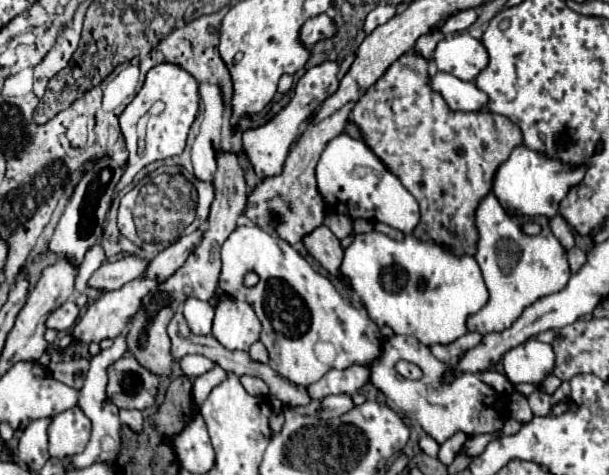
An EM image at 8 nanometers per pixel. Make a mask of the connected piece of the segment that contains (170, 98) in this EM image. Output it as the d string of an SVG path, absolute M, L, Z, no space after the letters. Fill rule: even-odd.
M162 62L158 66L154 66L144 80L144 86L140 88L140 92L134 96L134 100L124 108L122 116L120 116L120 130L126 142L126 150L128 150L128 164L122 176L122 184L130 184L132 178L148 164L156 162L156 160L166 160L172 158L176 154L182 154L184 146L186 146L186 138L188 138L188 130L198 114L198 82L194 80L194 76L190 76L182 66L178 64L170 64L170 62ZM156 102L164 102L166 108L160 114L150 114L148 116L148 126L146 126L146 152L140 158L136 152L136 124L142 116L146 116L152 108L152 104Z

